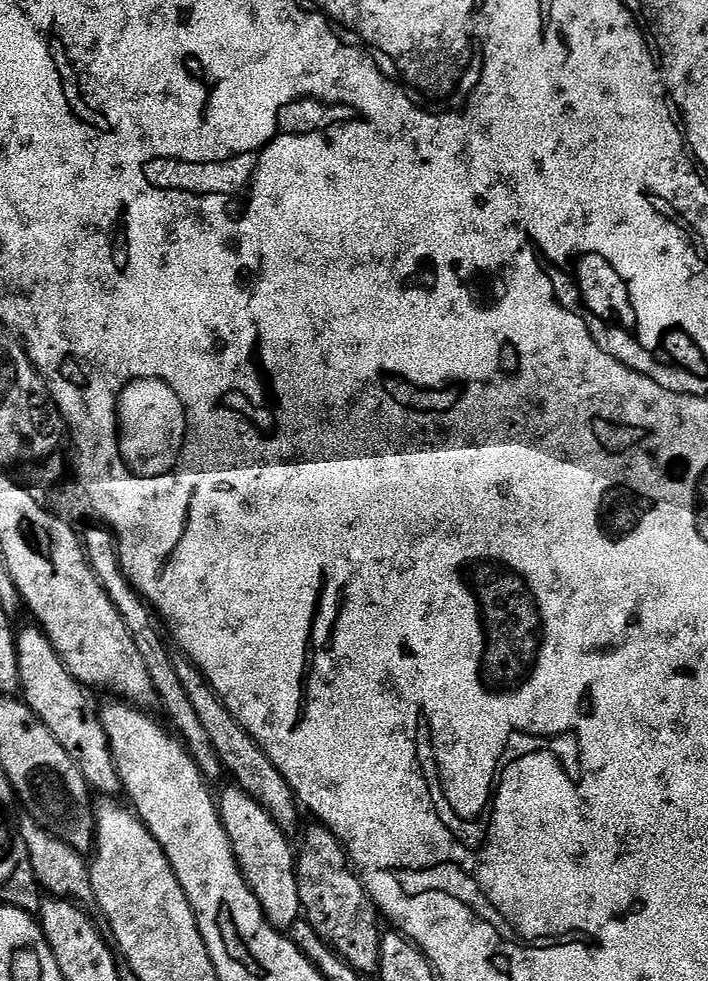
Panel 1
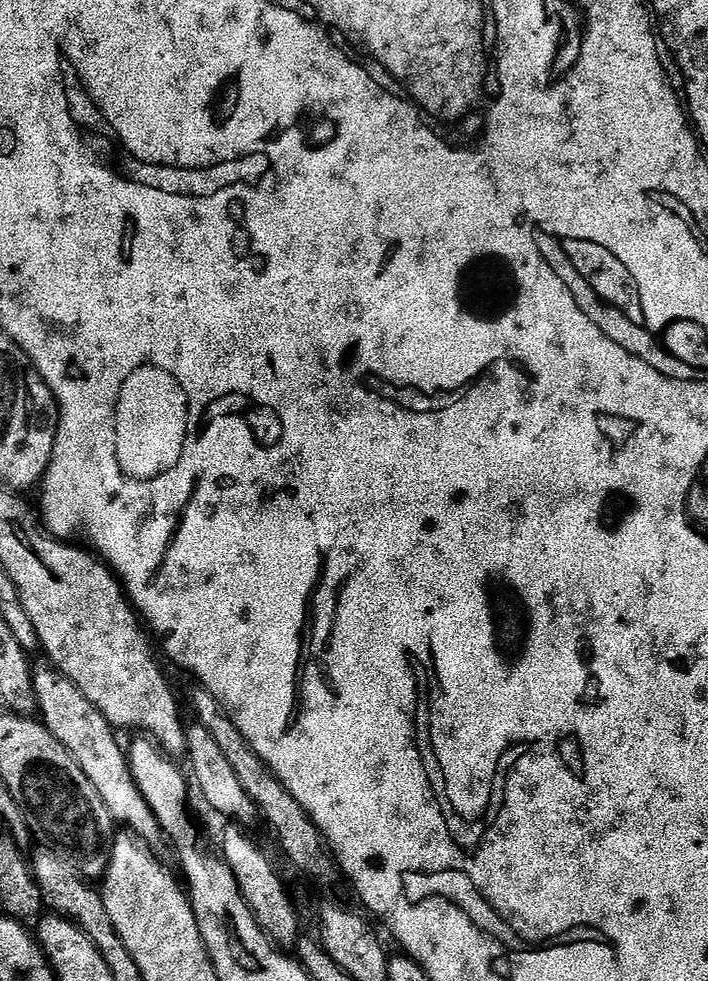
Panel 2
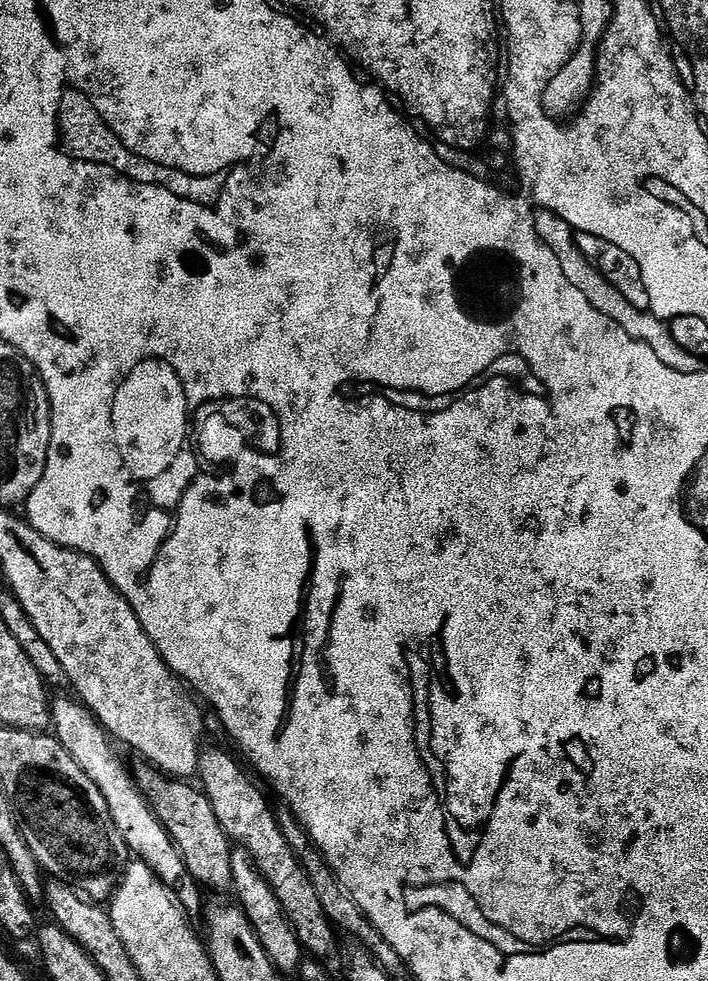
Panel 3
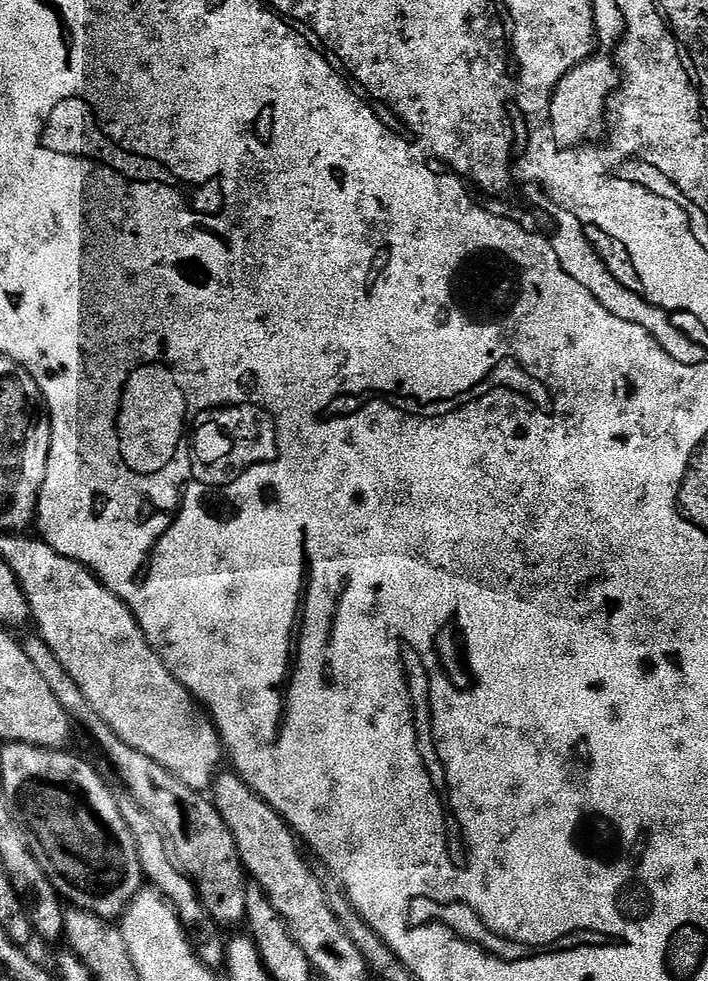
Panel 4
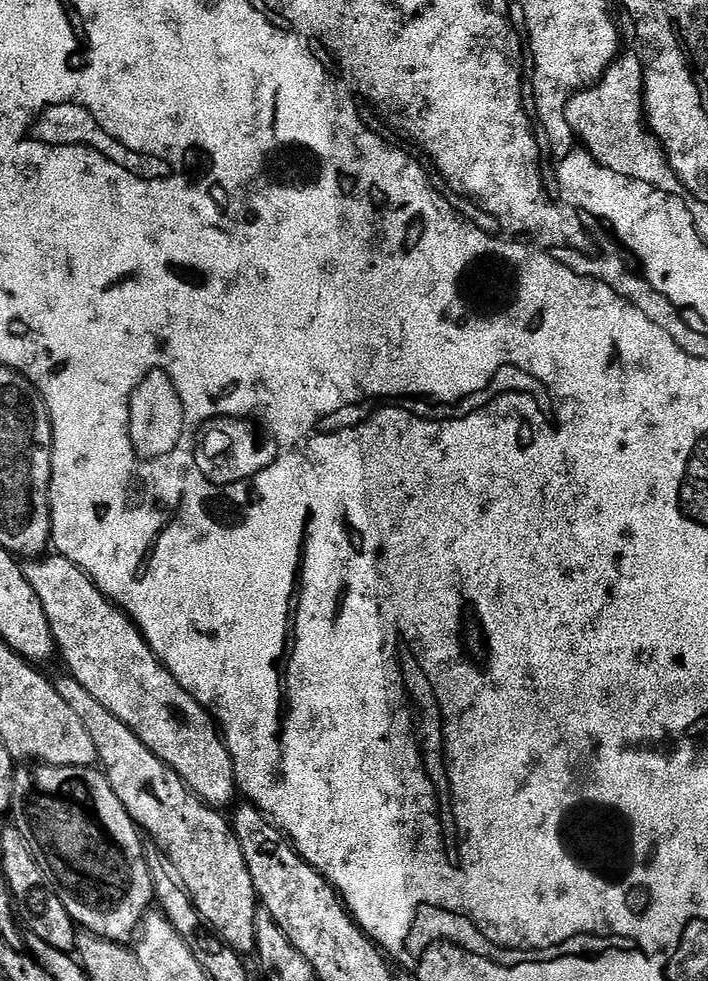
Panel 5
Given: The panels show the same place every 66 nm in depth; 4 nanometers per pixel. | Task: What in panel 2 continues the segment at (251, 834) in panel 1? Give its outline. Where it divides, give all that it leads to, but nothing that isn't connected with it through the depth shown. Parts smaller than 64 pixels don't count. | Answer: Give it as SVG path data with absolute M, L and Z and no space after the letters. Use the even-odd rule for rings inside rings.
M235 822L229 823L227 827L219 851L238 882L238 890L242 894L246 906L250 906L258 926L277 948L292 950L288 948L294 947L295 944L297 947L302 940L300 912L296 909L291 894L288 893L288 884L284 881L283 874L276 869L271 854L254 837L248 836L249 829L247 827Z

